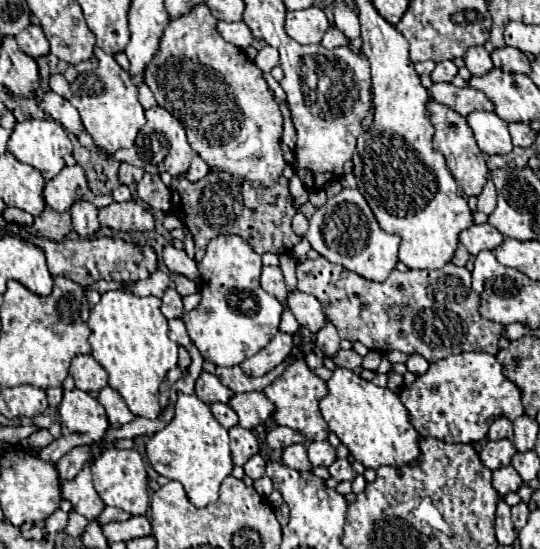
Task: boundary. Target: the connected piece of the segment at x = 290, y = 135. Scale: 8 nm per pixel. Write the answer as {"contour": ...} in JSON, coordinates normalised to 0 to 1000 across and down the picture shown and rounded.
{"contour":[[[509,175],[509,182],[513,182],[513,188],[517,189],[517,195],[520,197],[520,204],[524,208],[524,217],[526,217],[524,244],[520,250],[520,259],[524,264],[530,264],[528,268],[533,268],[537,271],[546,271],[548,237],[546,237],[546,231],[543,230],[533,195],[519,179],[513,179],[513,175]]]}

